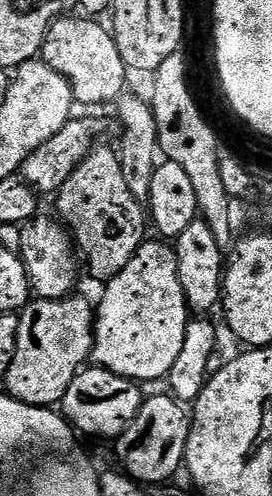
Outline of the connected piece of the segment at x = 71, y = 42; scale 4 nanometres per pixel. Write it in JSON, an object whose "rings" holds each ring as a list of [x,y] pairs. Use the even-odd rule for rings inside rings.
{"rings":[[[64,16],[58,18],[45,36],[41,51],[42,61],[58,70],[71,83],[76,103],[99,106],[102,102],[114,103],[124,93],[127,66],[117,52],[114,33],[91,16]]]}

